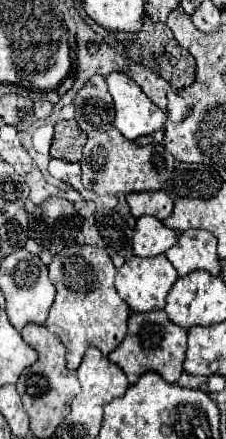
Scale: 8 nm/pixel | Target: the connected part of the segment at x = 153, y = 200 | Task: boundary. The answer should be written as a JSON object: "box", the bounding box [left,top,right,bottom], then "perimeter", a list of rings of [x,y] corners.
{"box":[128,189,172,221],"perimeter":[[[164,189],[158,191],[144,191],[144,193],[130,193],[128,205],[134,217],[152,215],[160,221],[164,221],[172,213],[172,199]]]}

